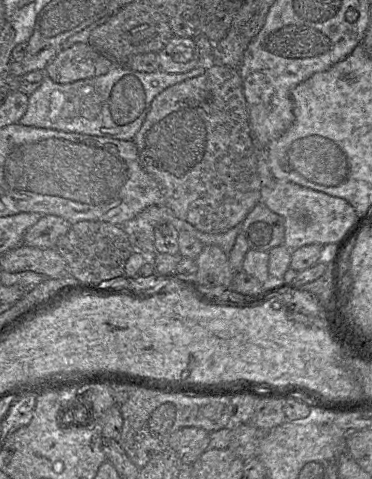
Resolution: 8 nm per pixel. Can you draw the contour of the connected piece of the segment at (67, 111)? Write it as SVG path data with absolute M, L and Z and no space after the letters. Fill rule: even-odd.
M200 65L190 72L183 74L167 74L159 70L152 73L142 73L132 71L125 66L113 66L109 72L102 76L79 80L69 84L54 83L44 72L42 83L29 96L28 109L18 124L94 137L131 141L141 128L150 109L151 102L156 96L171 86L202 76L207 70Z

